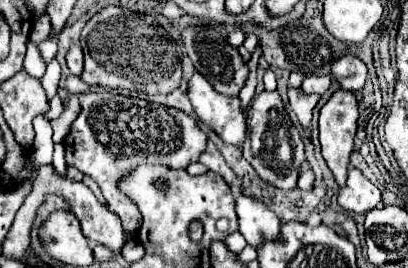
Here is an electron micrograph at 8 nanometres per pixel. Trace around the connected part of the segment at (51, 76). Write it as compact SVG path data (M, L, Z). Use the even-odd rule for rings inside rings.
M52 59L48 63L48 69L46 69L44 77L42 77L42 85L44 85L44 91L46 91L48 99L52 99L56 95L58 81L60 81L60 63L56 59Z

